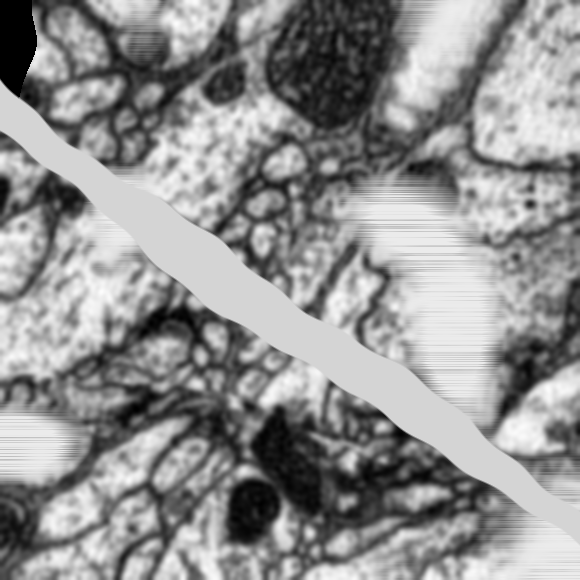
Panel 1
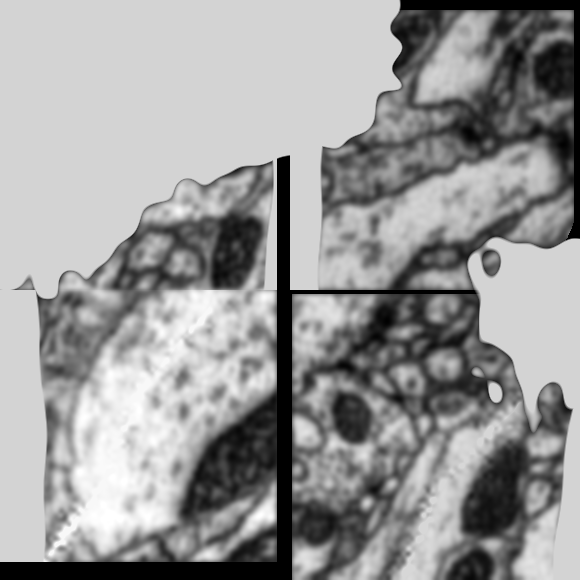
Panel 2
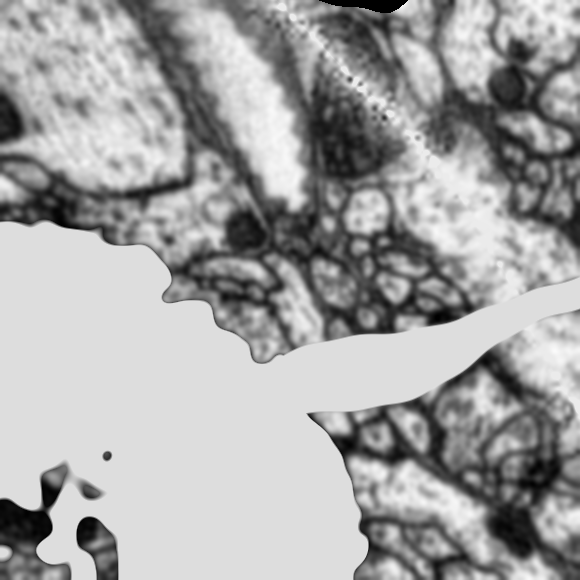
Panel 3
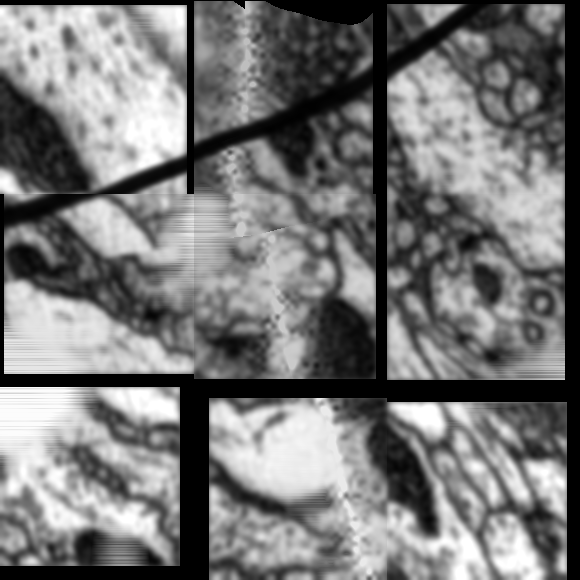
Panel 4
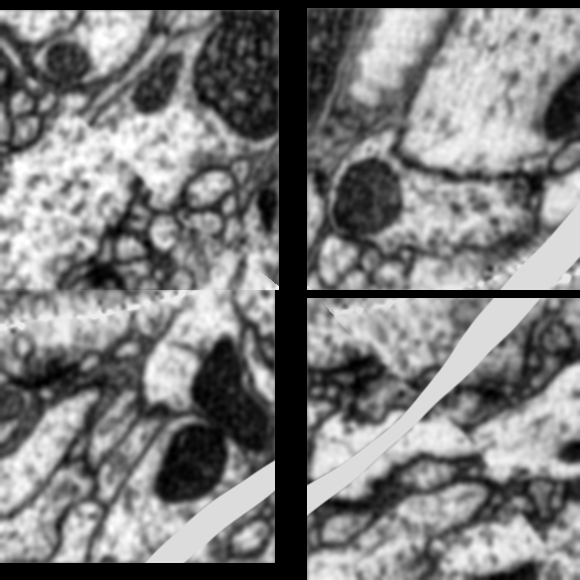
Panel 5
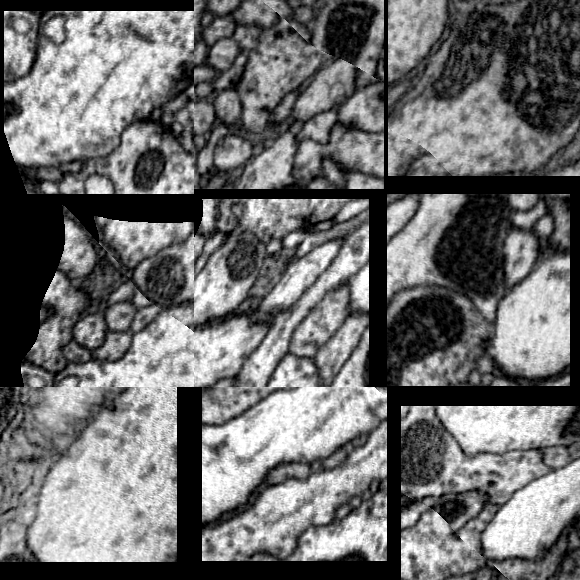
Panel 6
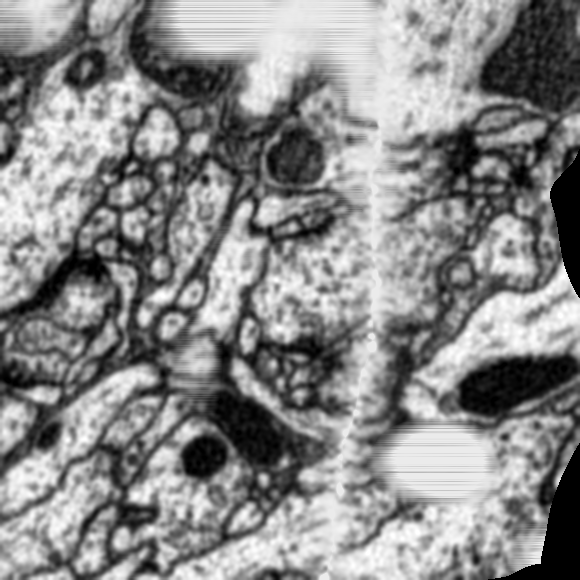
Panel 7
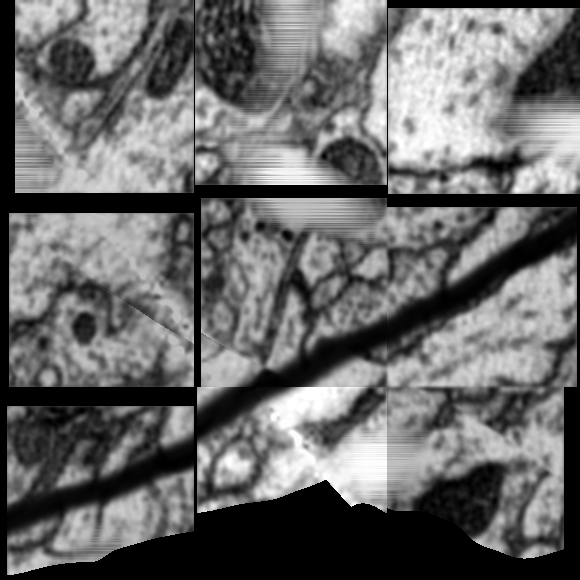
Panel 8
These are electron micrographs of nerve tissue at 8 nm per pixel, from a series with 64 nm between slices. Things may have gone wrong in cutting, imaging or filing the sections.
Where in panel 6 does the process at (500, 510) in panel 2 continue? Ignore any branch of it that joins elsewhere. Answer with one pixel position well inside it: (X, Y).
(455, 238)

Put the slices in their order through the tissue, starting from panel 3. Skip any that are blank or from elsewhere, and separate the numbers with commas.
3, 7, 1, 5, 8, 4, 6, 2

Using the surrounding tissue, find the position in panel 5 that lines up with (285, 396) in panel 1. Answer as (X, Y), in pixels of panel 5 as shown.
(196, 332)

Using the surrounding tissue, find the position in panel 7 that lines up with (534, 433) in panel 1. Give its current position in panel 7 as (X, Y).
(424, 407)

